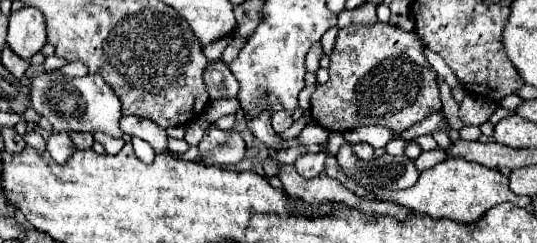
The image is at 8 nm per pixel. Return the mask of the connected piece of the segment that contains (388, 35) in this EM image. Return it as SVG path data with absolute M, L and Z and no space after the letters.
M376 23L372 27L350 25L338 31L336 45L330 53L330 79L320 85L310 99L310 115L316 125L328 131L350 131L360 125L384 125L396 135L404 129L424 121L432 111L440 111L440 89L436 83L436 71L428 65L422 55L422 41L416 33L398 29L390 23Z

